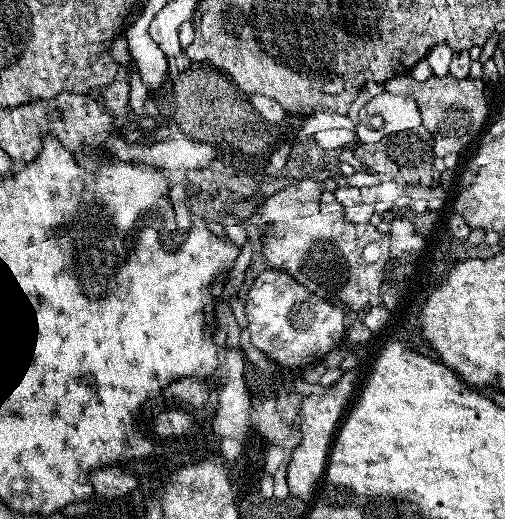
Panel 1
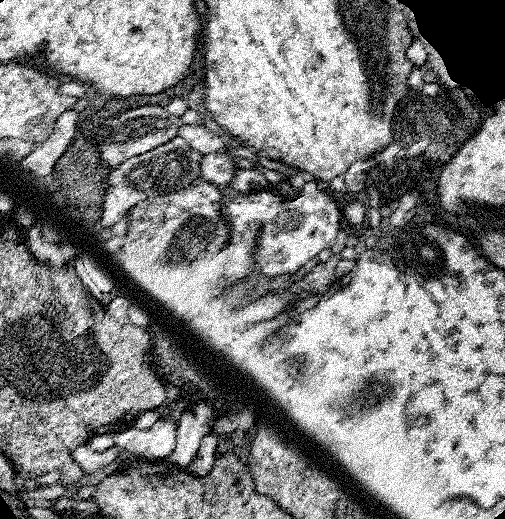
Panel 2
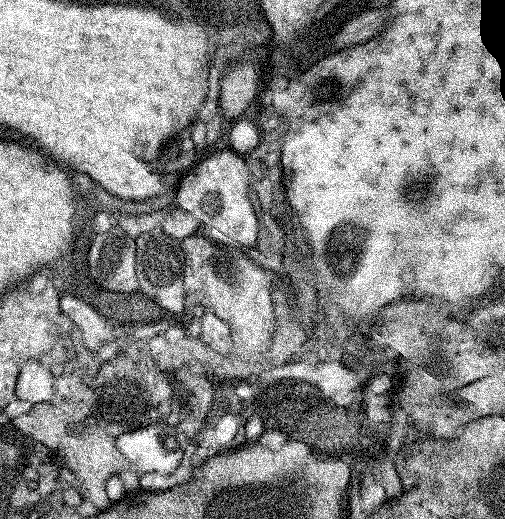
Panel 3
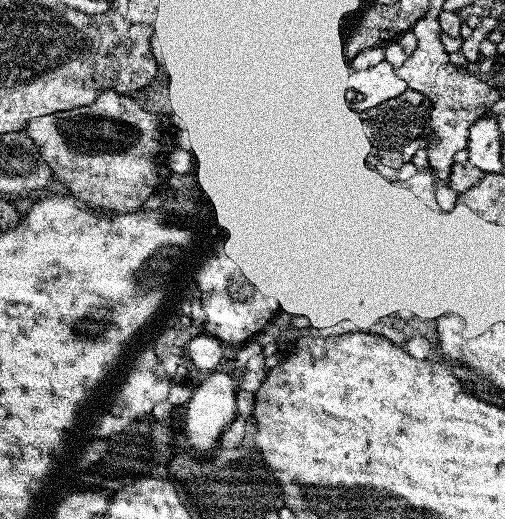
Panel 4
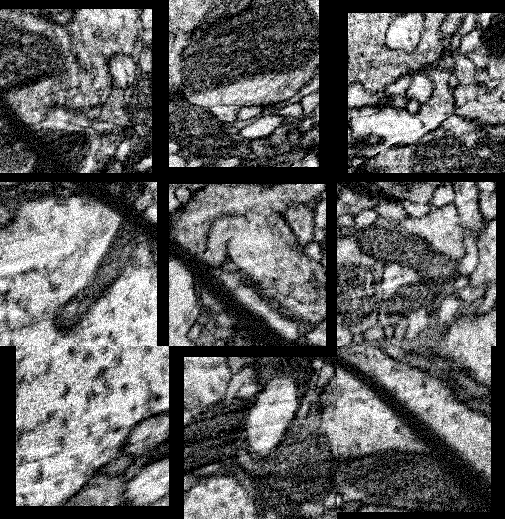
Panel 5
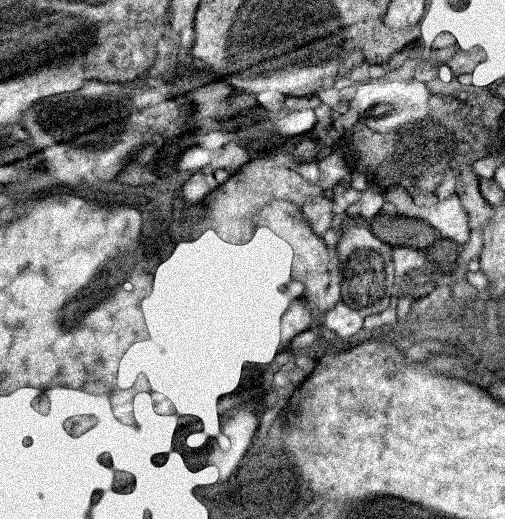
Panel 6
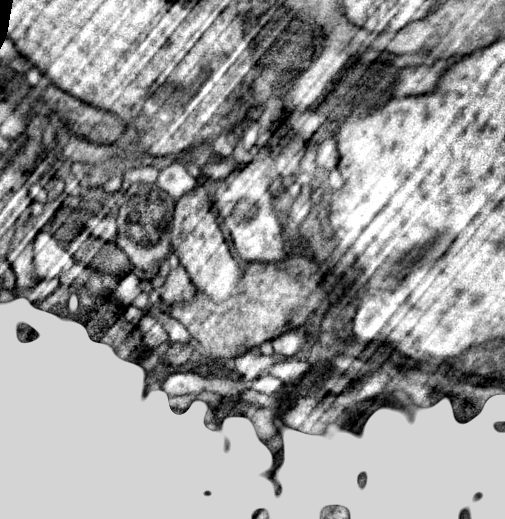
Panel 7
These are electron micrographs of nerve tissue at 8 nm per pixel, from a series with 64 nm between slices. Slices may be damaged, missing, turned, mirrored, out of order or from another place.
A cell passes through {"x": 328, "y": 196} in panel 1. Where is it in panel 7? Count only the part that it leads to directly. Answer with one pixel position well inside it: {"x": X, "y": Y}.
{"x": 177, "y": 286}

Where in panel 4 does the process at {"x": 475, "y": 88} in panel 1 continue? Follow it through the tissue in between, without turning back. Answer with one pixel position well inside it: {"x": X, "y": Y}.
{"x": 460, "y": 100}

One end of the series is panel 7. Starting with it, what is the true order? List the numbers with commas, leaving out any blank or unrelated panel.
7, 6, 5, 4, 3, 2, 1

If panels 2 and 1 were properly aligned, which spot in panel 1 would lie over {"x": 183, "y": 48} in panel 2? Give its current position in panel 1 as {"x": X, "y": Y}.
{"x": 460, "y": 352}

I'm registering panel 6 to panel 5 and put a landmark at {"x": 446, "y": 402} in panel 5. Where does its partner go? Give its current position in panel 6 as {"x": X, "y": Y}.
{"x": 473, "y": 400}

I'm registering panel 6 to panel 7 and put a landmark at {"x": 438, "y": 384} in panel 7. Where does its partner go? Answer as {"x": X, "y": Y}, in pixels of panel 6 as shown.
{"x": 45, "y": 177}

